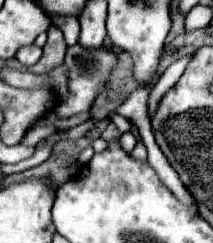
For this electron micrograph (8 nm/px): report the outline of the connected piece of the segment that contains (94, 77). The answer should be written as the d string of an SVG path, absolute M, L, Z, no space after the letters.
M80 45L68 47L66 67L70 69L70 97L60 105L55 114L69 119L90 108L98 93L104 89L104 81L116 65L116 55L106 49L86 51Z

